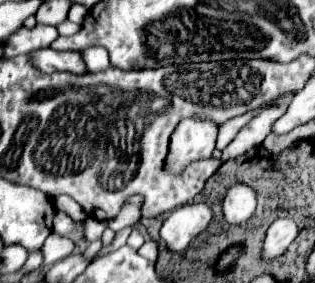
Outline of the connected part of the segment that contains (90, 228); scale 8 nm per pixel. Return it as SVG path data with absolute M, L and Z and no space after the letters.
M87 218L87 222L85 222L85 238L89 242L93 242L93 240L101 238L101 234L103 234L105 228L107 228L107 222L95 220L95 218Z

